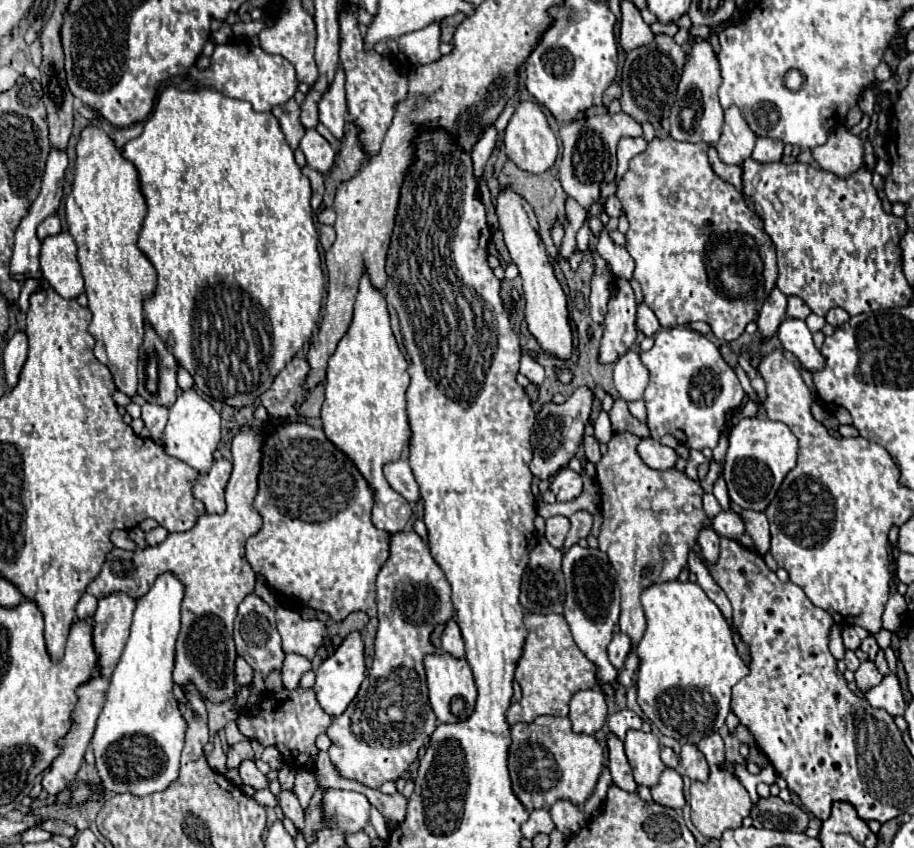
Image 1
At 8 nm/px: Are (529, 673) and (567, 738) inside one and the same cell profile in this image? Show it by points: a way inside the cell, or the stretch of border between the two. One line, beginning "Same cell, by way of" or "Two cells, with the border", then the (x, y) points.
Two cells, with the border (510, 726), (520, 722), (531, 722), (537, 719), (537, 717), (542, 717), (545, 715), (568, 716)

